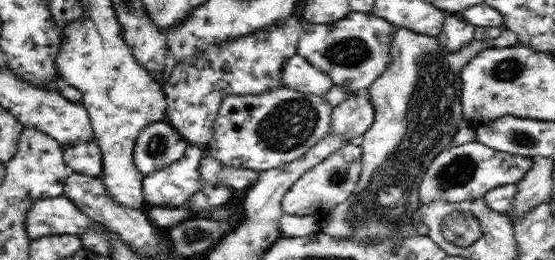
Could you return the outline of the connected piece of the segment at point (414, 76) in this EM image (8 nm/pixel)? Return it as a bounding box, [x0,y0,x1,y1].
[319,26,519,242]

